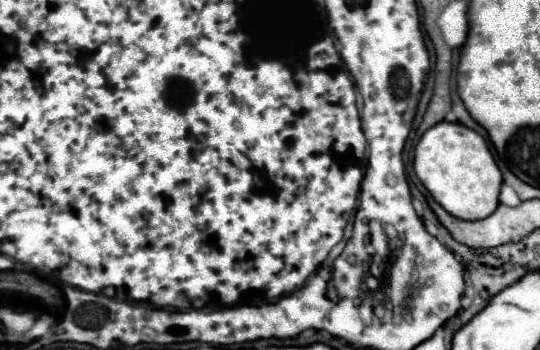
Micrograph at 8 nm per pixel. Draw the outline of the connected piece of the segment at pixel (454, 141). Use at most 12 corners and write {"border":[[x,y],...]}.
{"border":[[440,122],[414,170],[454,218],[498,208],[502,174],[484,138]]}

